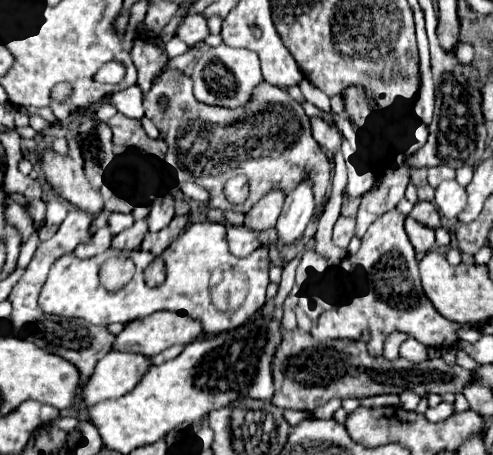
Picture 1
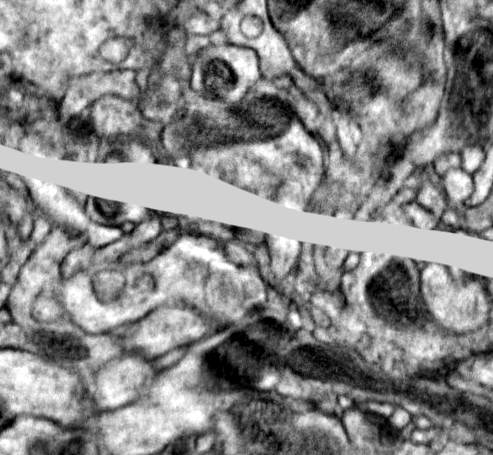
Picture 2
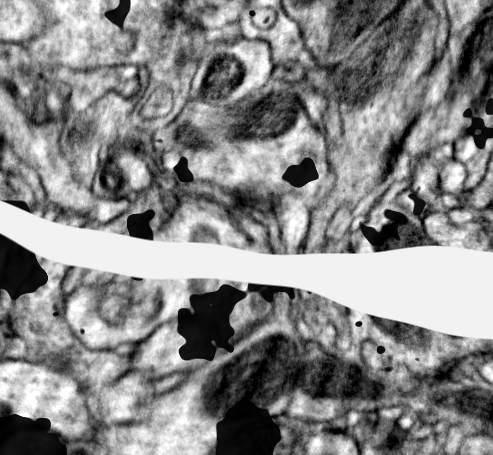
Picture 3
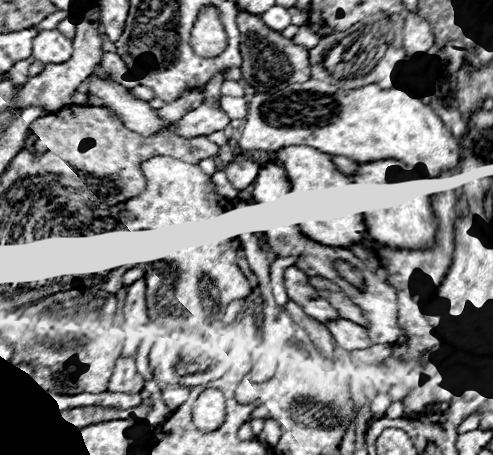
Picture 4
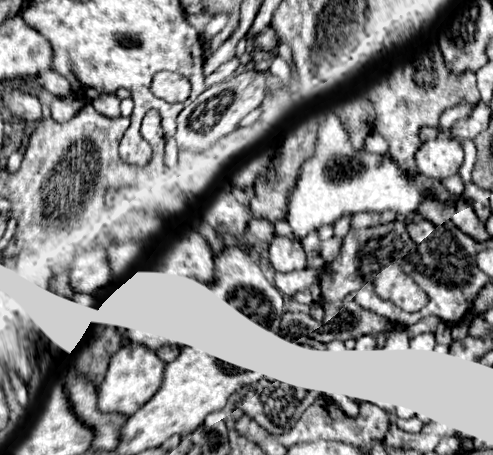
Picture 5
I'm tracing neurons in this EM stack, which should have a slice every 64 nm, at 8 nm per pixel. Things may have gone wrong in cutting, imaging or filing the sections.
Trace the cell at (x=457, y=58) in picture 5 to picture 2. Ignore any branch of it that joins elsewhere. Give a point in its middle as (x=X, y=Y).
(x=475, y=58)

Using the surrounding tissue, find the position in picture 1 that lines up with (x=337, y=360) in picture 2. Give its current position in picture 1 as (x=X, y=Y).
(x=338, y=361)

